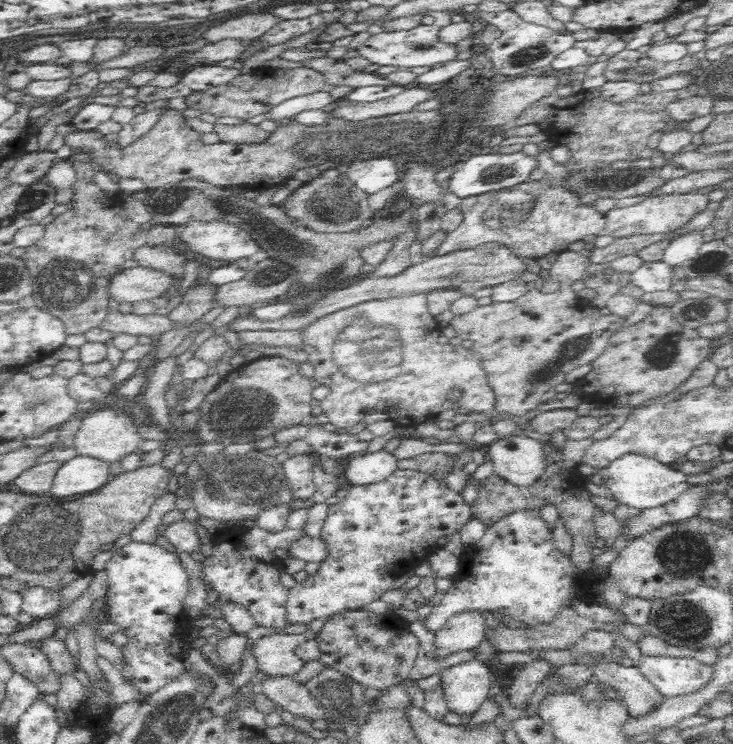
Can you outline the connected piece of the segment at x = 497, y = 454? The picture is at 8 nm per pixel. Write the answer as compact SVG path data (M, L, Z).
M518 433L518 435L510 438L495 440L485 450L487 457L490 458L493 464L494 473L515 487L528 488L546 470L548 464L547 454L543 447L544 445L536 439L525 437L523 434Z

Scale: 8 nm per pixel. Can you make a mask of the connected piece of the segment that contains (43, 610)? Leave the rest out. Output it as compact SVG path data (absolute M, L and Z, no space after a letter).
M32 586L20 590L22 597L21 610L33 619L46 618L56 613L59 608L59 596L44 586Z

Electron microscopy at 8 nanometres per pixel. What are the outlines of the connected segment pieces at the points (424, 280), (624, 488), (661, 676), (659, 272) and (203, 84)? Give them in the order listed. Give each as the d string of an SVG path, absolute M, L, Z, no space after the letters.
M484 244L469 250L460 250L446 256L433 256L432 258L410 266L406 272L402 272L400 276L394 278L376 278L361 279L352 286L346 287L342 292L334 292L330 296L326 296L322 302L318 302L314 306L312 312L308 312L302 318L285 317L272 322L260 322L254 317L242 319L237 322L230 322L226 329L234 331L245 330L305 330L308 325L314 324L318 319L324 318L338 310L350 308L356 304L367 302L368 300L377 300L394 296L405 296L417 293L430 293L435 289L445 287L456 287L464 293L464 295L473 295L483 288L492 288L504 282L520 279L520 276L526 271L534 271L536 266L527 266L522 262L520 257L512 255L512 252L500 244Z
M627 454L613 460L600 470L600 474L603 485L610 488L617 502L631 506L639 512L676 500L690 486L681 470L670 468L659 460L635 454Z
M642 655L635 664L666 698L694 692L712 676L711 665L687 656Z
M643 262L643 264L630 274L629 283L642 289L644 293L669 290L670 274L666 262Z
M196 64L193 70L190 70L182 78L184 86L188 86L194 92L206 91L213 86L220 86L230 82L239 74L238 69L226 68L214 64Z

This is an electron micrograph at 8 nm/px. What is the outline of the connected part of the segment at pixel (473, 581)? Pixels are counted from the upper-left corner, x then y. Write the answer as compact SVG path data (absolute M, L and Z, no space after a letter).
M519 508L510 512L488 526L480 540L465 545L452 586L433 602L431 613L424 620L430 630L437 632L452 615L474 608L508 612L528 627L556 616L566 603L576 570L569 557L556 549L552 529L541 518L540 511Z

